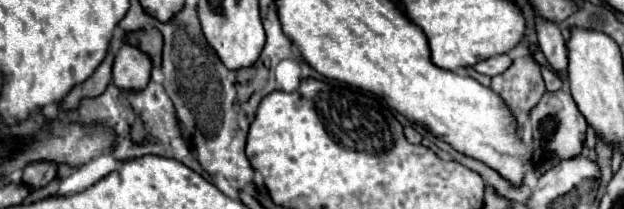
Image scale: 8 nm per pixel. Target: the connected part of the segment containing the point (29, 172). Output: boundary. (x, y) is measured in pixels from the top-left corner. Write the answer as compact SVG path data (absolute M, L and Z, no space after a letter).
M32 162L26 166L24 170L24 184L30 190L38 190L42 186L46 186L58 172L58 166L52 166L52 162Z

